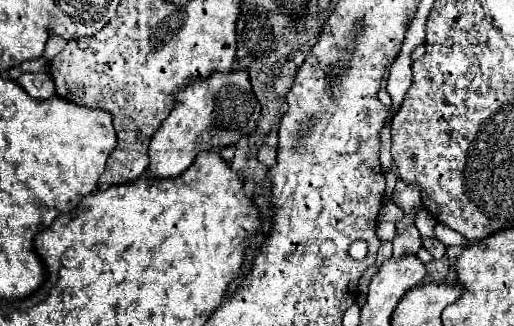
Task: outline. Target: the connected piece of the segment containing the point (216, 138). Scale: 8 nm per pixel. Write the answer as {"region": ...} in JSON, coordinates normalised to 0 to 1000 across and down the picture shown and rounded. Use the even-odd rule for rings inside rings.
{"region":[[[414,221],[399,245],[383,245],[340,294],[340,331],[325,368],[298,411],[290,442],[290,534],[305,546],[348,540],[387,460],[457,442],[473,411],[488,411],[508,356],[508,319],[492,288],[484,227],[465,221]],[[356,374],[356,380],[352,380]],[[364,374],[364,380],[360,380]]]}

